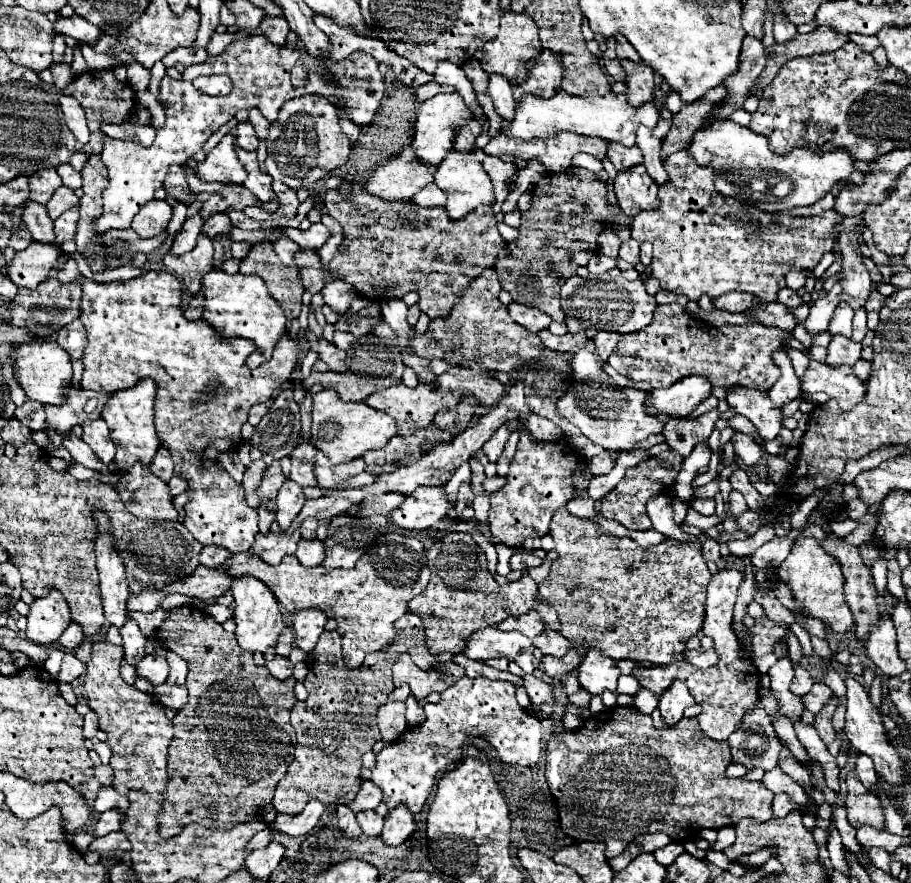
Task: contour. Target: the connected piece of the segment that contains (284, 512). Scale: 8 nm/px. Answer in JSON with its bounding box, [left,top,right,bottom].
[275,480,307,530]

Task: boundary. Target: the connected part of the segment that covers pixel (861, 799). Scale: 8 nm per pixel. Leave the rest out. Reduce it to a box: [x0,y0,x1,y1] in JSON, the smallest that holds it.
[847,774,883,828]

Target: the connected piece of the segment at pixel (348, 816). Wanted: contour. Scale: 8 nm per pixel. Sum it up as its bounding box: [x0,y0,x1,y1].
[337,804,361,838]

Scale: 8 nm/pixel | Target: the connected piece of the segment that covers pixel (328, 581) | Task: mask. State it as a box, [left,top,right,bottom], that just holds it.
[225,532,431,668]

